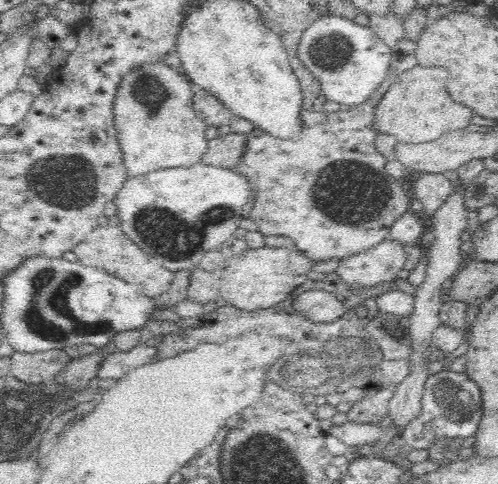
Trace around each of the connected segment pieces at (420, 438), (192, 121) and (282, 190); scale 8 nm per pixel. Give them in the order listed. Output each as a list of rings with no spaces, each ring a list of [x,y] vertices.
[[[447,366],[433,375],[429,375],[422,394],[420,414],[406,424],[401,433],[401,444],[409,450],[427,449],[437,440],[450,437],[468,438],[478,430],[482,418],[482,395],[476,381],[468,373],[453,372]]]
[[[164,61],[136,67],[124,75],[115,96],[113,113],[127,177],[140,176],[160,168],[192,166],[200,162],[200,156],[208,148],[208,141],[204,137],[207,126],[194,112],[192,98],[194,98],[195,87],[187,75],[182,75],[178,70],[166,65]]]
[[[378,90],[362,104],[352,106],[351,109],[346,111],[338,110],[328,113],[324,110],[314,112],[303,108],[300,111],[301,129],[299,130],[299,135],[297,137],[276,137],[266,131],[262,131],[260,127],[255,127],[254,130],[250,131],[250,134],[247,136],[244,156],[242,156],[240,164],[237,164],[235,168],[238,174],[249,180],[254,193],[258,194],[258,198],[274,198],[274,200],[254,200],[254,206],[252,206],[252,216],[250,216],[250,218],[258,224],[258,228],[260,228],[264,234],[268,234],[268,236],[288,236],[288,238],[296,242],[298,249],[306,250],[304,255],[308,256],[308,258],[313,262],[332,260],[332,258],[344,260],[344,258],[348,258],[348,256],[354,256],[356,253],[369,250],[372,246],[376,246],[376,244],[380,244],[380,242],[384,242],[384,240],[388,239],[390,228],[396,224],[398,217],[411,211],[410,207],[408,208],[411,200],[400,186],[392,184],[392,182],[395,181],[393,178],[386,176],[385,166],[387,160],[375,147],[376,131],[373,129],[375,121],[375,106],[379,103],[385,92],[386,91]]]

